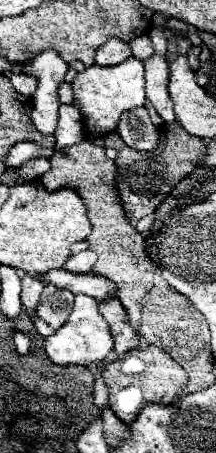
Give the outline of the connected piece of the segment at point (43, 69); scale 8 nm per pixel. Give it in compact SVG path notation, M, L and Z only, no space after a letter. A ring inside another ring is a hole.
M45 50L29 62L21 64L21 72L37 78L37 92L33 98L33 124L39 132L51 134L57 126L59 86L65 82L69 66L55 50Z

